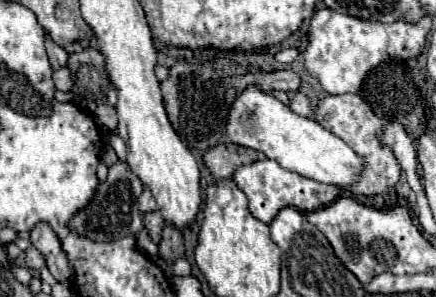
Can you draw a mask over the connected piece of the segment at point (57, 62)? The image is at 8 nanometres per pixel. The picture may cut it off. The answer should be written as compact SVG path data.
M49 36L45 38L45 48L47 48L47 56L49 56L49 64L51 64L53 72L59 70L59 68L63 68L67 64L67 56L69 54L61 46L57 46Z

